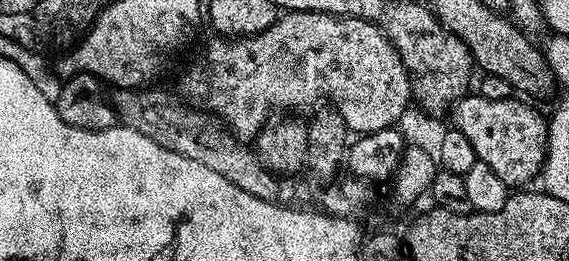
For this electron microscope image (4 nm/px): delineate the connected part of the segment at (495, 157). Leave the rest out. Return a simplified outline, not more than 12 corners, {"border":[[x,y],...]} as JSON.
{"border":[[466,94],[450,117],[504,184],[541,175],[548,120]]}

